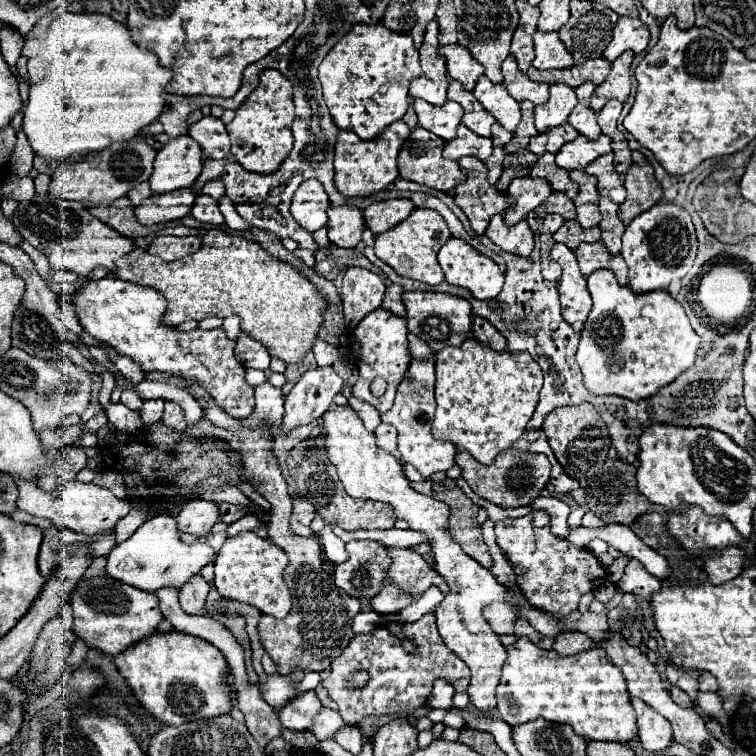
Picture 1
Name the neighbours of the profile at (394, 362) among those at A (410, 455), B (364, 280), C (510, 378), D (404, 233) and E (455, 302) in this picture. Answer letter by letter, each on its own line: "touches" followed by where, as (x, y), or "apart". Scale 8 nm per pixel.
A: touches (397, 387)
B: touches (364, 316)
C: apart
D: apart
E: touches (406, 324)

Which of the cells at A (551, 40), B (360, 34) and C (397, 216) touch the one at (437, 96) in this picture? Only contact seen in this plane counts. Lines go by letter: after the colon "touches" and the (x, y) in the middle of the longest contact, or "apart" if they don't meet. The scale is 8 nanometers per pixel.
A: apart
B: touches (415, 77)
C: apart

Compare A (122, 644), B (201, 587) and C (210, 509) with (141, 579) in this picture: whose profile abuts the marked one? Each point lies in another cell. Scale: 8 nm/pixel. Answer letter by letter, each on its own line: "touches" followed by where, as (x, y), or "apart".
A: touches (128, 584)
B: touches (188, 582)
C: touches (177, 524)

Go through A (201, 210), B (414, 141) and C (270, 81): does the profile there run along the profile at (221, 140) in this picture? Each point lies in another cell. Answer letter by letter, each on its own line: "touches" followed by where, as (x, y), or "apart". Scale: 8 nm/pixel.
A: apart
B: apart
C: touches (229, 141)

